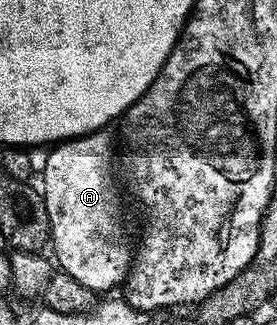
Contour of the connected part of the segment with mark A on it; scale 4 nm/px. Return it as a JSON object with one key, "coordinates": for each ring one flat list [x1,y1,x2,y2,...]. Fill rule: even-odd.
{"coordinates":[[99,130,97,132,88,132,84,136,76,136,72,140,63,140,51,147,48,154,47,166,40,173,40,191,42,193,42,200,46,204,48,210,48,222,50,223,50,244,54,248,53,259,56,261,57,267,61,271,71,275,76,281,82,283,84,286,90,288,94,294,99,292,106,292,109,288,114,288,123,283,126,275,130,272,132,263,132,240,126,237,126,228,122,225,122,212,118,209,118,192,114,189,114,160,116,164,116,152,114,156,114,144,110,141,109,131]]}

